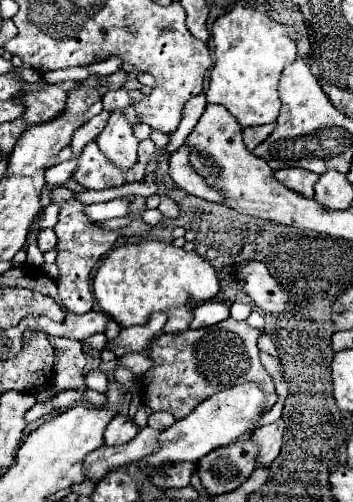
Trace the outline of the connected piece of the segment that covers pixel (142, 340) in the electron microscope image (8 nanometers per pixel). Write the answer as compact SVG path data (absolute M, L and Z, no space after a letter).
M155 312L149 316L147 324L121 328L119 336L113 342L107 342L107 350L113 350L117 358L131 354L131 352L143 352L147 348L147 344L163 332L165 322L167 322L167 314Z

